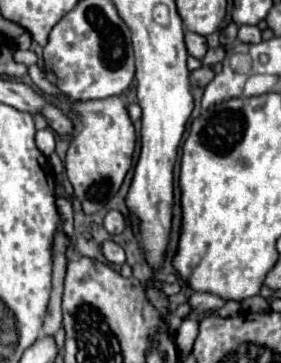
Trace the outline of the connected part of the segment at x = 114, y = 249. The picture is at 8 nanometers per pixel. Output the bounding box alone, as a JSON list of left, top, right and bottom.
[104,241,126,265]

